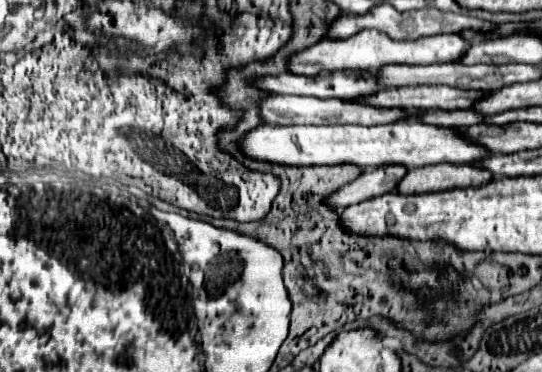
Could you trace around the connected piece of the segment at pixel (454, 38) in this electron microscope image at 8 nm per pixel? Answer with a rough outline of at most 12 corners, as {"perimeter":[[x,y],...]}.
{"perimeter":[[379,31],[323,39],[289,59],[289,71],[381,69],[459,61],[459,35],[393,41]]}

